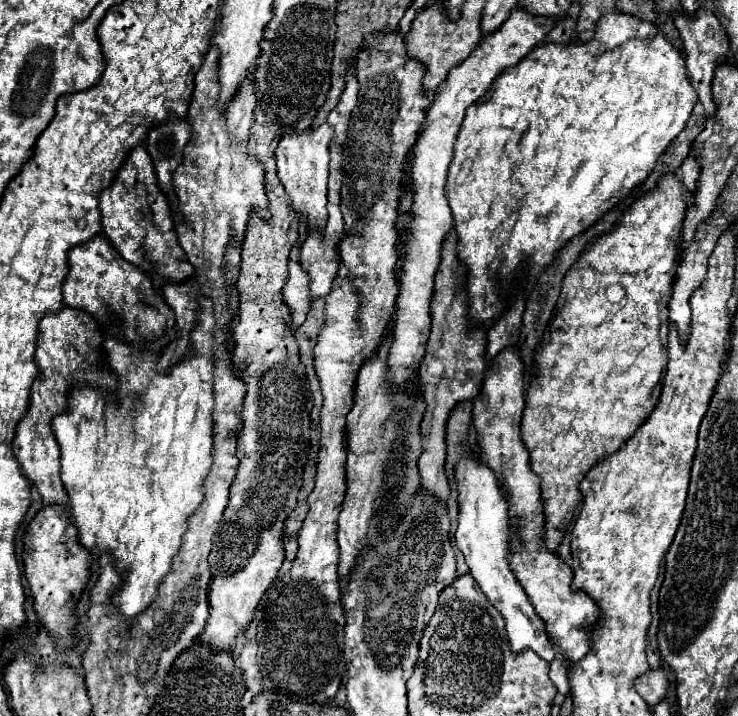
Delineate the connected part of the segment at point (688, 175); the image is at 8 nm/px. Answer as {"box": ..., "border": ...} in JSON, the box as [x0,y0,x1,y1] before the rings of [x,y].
{"box":[679,153,699,195],"border":[[[693,153],[687,155],[687,159],[683,161],[683,165],[679,167],[681,171],[681,177],[683,177],[683,183],[689,191],[689,195],[695,195],[695,183],[699,181],[699,161],[695,159]]]}

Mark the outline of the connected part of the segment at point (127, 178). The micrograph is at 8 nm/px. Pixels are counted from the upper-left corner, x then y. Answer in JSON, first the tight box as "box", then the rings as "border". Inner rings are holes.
{"box":[99,147,193,283],"border":[[[137,147],[131,151],[123,167],[119,169],[115,181],[101,193],[99,209],[103,217],[103,233],[115,245],[119,255],[129,263],[135,263],[141,271],[155,271],[167,281],[181,283],[193,275],[193,267],[185,257],[185,251],[179,247],[171,207],[167,197],[159,193],[159,185],[155,183],[155,169],[151,157],[145,147]],[[141,183],[147,187],[147,195],[137,195],[135,185]]]}

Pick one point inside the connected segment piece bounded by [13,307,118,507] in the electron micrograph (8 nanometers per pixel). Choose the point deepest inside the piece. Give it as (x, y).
(69, 350)

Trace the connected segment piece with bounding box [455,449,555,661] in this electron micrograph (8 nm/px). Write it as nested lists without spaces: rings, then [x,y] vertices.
[[[469,449],[467,455],[461,457],[455,469],[455,487],[459,491],[459,525],[455,533],[455,543],[463,551],[465,561],[469,565],[469,573],[485,593],[485,597],[497,607],[497,611],[505,619],[505,627],[509,633],[509,643],[515,653],[531,649],[541,659],[553,661],[555,651],[551,647],[549,635],[545,631],[543,619],[535,613],[533,605],[529,603],[523,587],[517,583],[513,571],[509,569],[507,561],[507,547],[509,547],[509,523],[507,523],[507,501],[505,493],[495,479],[493,471],[481,463]]]

